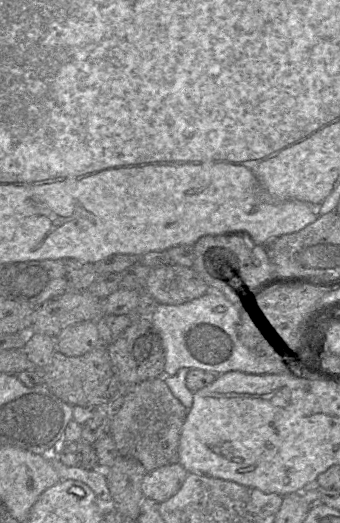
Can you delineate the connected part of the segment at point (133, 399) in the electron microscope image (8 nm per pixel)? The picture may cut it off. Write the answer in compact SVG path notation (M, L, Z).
M164 378L124 387L124 402L111 418L110 435L118 455L139 461L147 472L179 461L178 445L188 409L172 394Z

